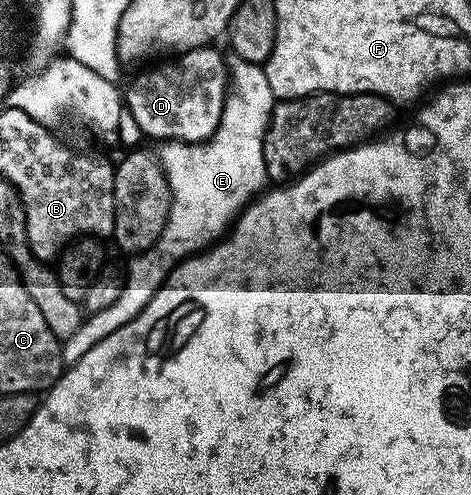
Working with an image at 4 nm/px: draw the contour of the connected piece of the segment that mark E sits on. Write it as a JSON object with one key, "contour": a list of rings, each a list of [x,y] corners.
{"contour":[[[235,61],[229,67],[229,94],[227,104],[223,107],[221,121],[217,129],[203,143],[176,143],[167,141],[158,148],[159,164],[163,167],[165,177],[169,181],[171,190],[171,208],[165,229],[161,237],[155,242],[154,247],[148,251],[136,254],[135,259],[125,267],[125,278],[121,297],[109,305],[109,309],[92,311],[83,320],[83,324],[73,333],[73,337],[62,340],[63,361],[70,365],[81,361],[97,341],[109,337],[121,325],[133,321],[149,305],[149,301],[159,292],[167,275],[175,268],[176,263],[181,263],[193,255],[200,254],[208,247],[220,242],[226,236],[232,222],[239,217],[240,211],[256,198],[268,186],[267,170],[265,169],[265,153],[263,152],[263,135],[267,132],[267,122],[271,120],[271,111],[276,105],[273,89],[269,89],[269,81],[265,77],[262,66],[258,63],[245,63]]]}

